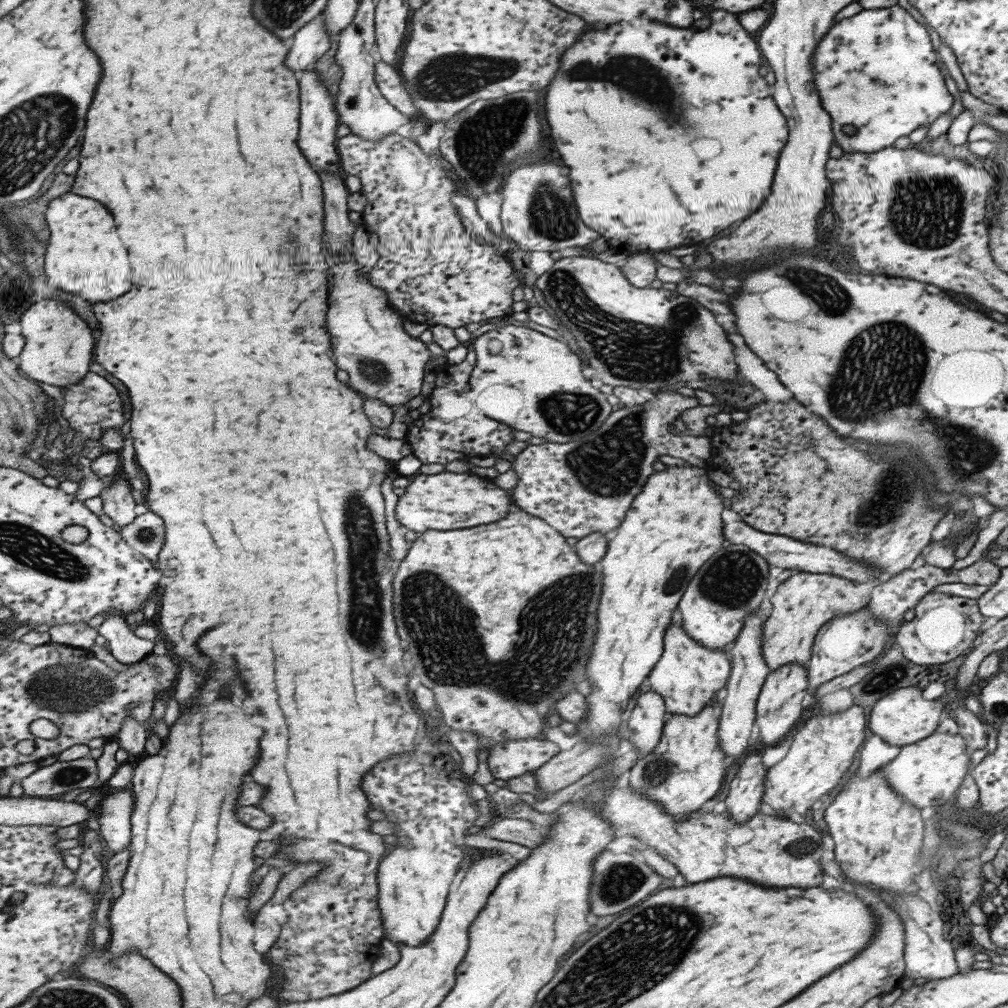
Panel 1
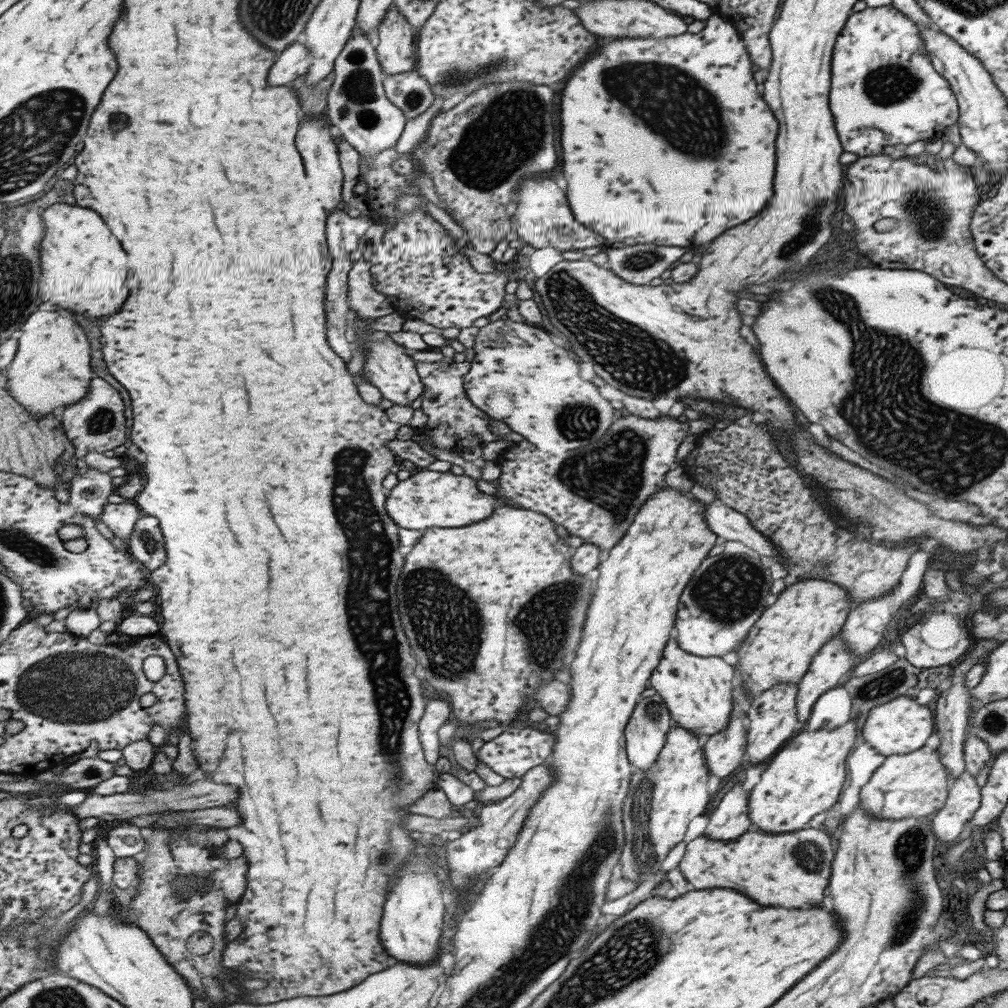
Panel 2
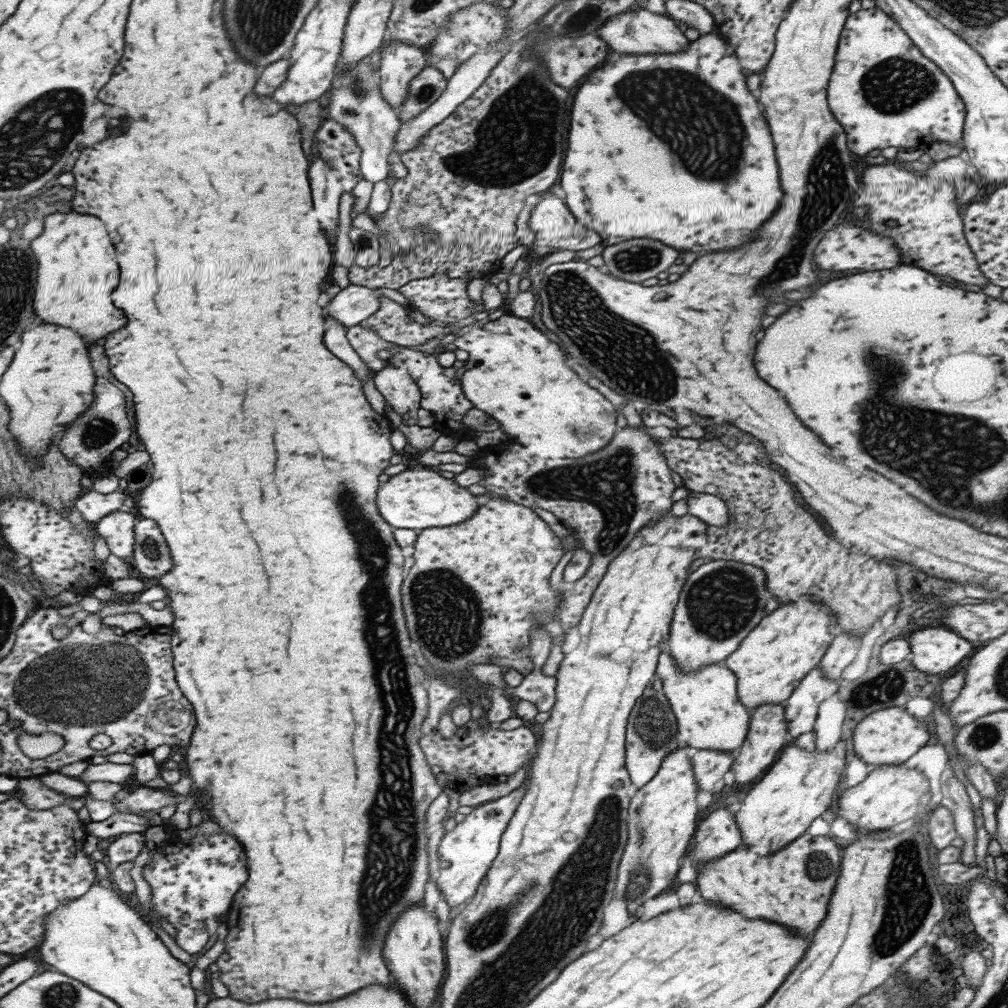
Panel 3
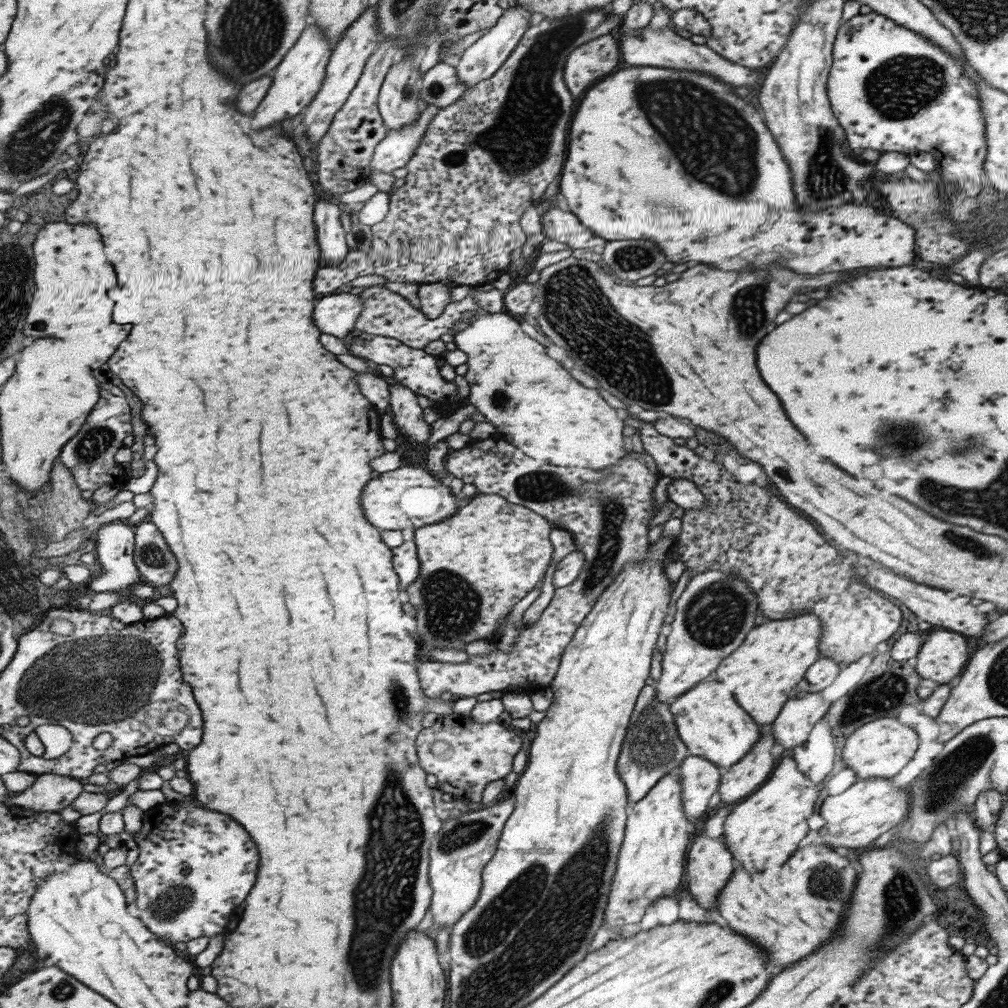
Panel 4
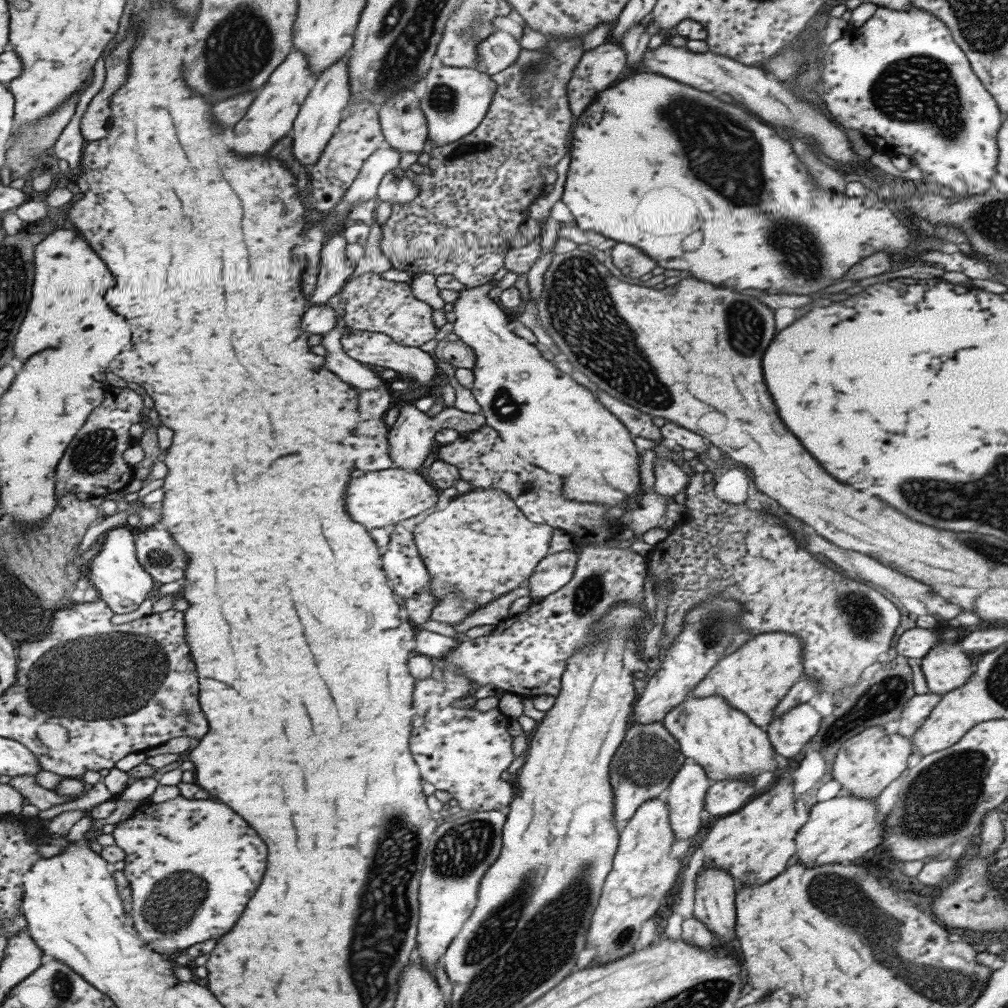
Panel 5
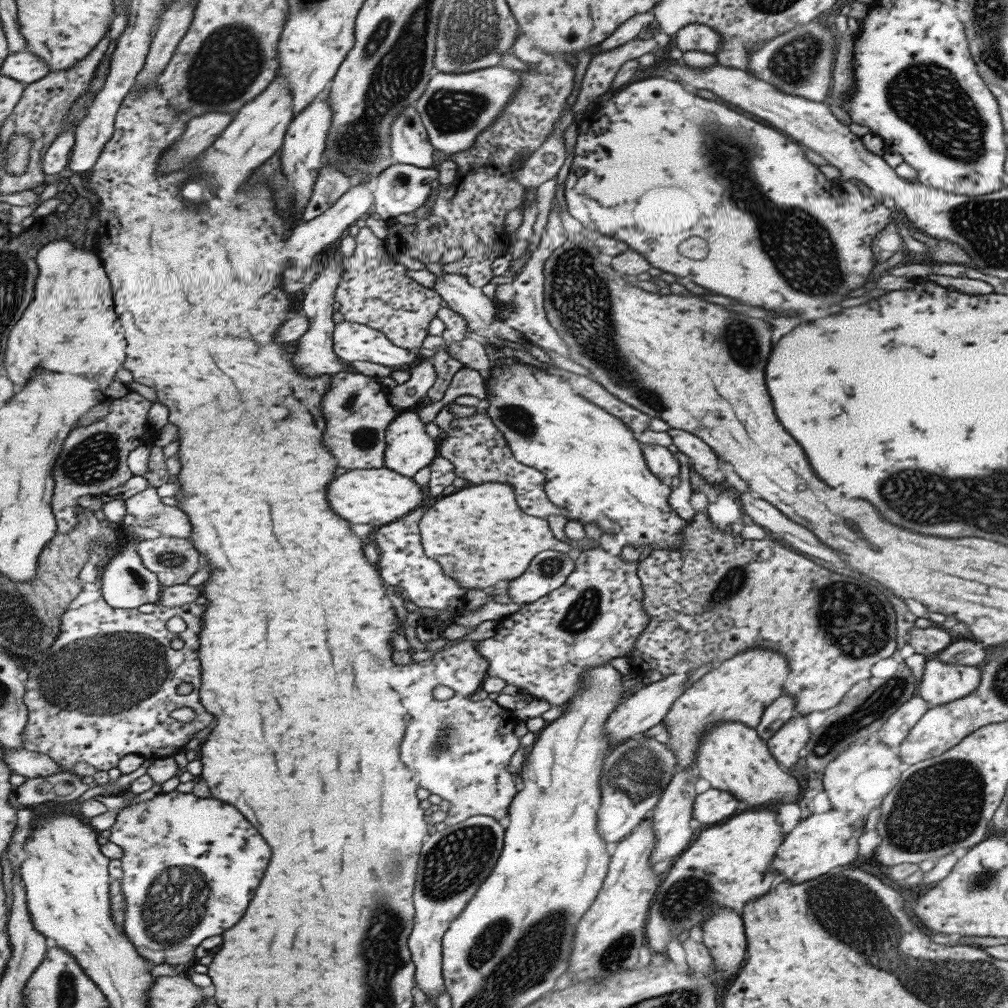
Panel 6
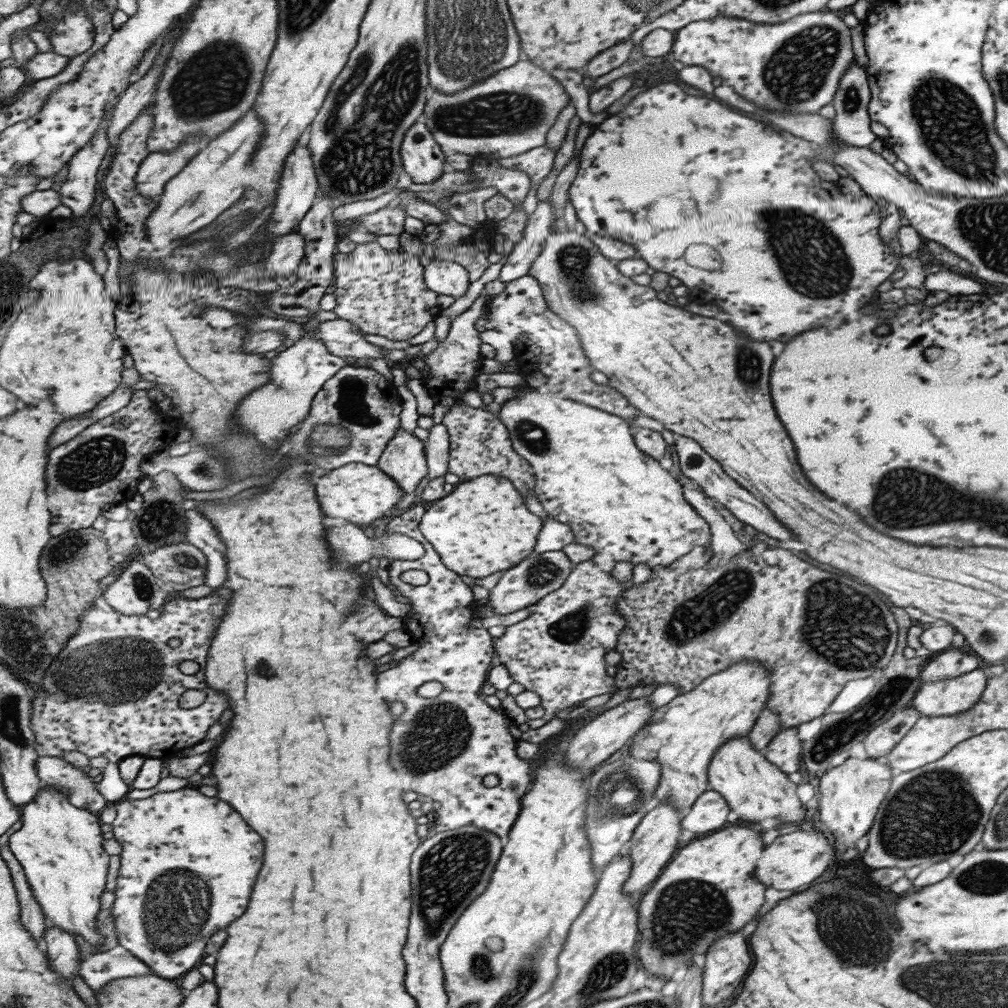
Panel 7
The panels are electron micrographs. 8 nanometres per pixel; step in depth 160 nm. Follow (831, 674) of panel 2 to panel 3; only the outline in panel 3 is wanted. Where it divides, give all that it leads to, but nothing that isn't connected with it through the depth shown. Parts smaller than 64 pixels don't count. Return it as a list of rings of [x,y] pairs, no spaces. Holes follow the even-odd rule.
[[[819,667],[805,674],[783,702],[785,726],[791,738],[812,731],[817,705],[835,692],[839,692],[838,681],[827,678]]]

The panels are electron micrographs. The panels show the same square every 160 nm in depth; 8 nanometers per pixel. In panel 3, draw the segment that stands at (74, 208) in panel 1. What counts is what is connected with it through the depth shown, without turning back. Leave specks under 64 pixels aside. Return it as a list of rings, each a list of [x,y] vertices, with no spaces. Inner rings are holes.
[[[77,212],[47,215],[45,224],[44,233],[33,241],[34,253],[41,264],[35,302],[37,316],[43,322],[81,330],[89,342],[99,342],[123,328],[127,318],[111,298],[121,284],[121,268],[105,224],[97,216]]]

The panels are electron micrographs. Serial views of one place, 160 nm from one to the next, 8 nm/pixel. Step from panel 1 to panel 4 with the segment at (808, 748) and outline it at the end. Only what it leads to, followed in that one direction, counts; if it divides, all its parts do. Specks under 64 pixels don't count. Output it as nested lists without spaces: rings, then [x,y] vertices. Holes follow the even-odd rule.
[[[791,757],[778,758],[764,783],[749,794],[741,804],[737,804],[723,823],[721,836],[733,860],[737,860],[735,866],[745,866],[749,870],[769,870],[775,866],[780,867],[789,858],[791,850],[797,848],[799,840],[807,834],[808,826],[805,820],[807,816],[813,814],[813,804],[819,796],[821,786],[823,782],[814,783],[811,779],[807,779],[806,774],[797,768],[797,763]]]

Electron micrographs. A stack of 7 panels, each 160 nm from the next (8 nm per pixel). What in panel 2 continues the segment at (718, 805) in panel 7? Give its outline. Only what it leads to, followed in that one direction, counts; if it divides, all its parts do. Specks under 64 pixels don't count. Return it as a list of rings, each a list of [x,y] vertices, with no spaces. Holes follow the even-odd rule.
[[[779,683],[761,691],[757,696],[750,699],[749,708],[744,713],[746,728],[747,762],[750,765],[769,761],[782,745],[797,732],[802,730],[796,717],[797,685]]]

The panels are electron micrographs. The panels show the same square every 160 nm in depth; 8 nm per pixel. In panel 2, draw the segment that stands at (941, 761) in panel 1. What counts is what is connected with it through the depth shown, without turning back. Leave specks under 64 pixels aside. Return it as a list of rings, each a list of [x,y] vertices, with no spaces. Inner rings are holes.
[[[924,745],[917,750],[907,754],[892,754],[884,757],[884,761],[871,773],[868,781],[859,789],[858,805],[866,813],[872,814],[878,819],[900,819],[917,817],[927,820],[936,810],[945,804],[948,795],[950,779],[948,768],[940,761],[940,754],[934,750],[927,749]]]

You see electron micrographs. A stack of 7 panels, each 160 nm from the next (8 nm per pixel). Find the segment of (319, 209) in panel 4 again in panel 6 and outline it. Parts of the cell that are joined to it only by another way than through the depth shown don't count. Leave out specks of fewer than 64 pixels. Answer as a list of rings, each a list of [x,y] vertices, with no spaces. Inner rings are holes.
[[[329,257],[329,262],[322,264],[323,268],[315,276],[315,282],[308,286],[304,294],[301,313],[310,318],[310,329],[300,338],[297,344],[298,351],[292,356],[296,367],[304,375],[318,377],[322,374],[340,373],[346,367],[335,351],[336,322],[334,321],[333,304],[336,301],[336,292],[344,280],[343,259],[337,261]]]

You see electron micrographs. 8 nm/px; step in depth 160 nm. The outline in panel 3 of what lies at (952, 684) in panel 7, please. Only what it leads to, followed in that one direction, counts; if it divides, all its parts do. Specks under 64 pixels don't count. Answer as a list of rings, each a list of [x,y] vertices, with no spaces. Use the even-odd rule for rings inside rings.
[[[924,626],[913,632],[907,641],[910,650],[907,663],[925,674],[947,674],[971,652],[970,641],[943,626]]]

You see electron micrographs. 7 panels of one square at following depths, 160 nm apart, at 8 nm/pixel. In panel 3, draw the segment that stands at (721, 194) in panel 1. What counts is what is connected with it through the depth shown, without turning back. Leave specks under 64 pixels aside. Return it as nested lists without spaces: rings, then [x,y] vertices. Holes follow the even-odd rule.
[[[713,29],[709,34],[700,34],[694,41],[688,41],[682,51],[671,54],[638,54],[625,55],[613,52],[609,62],[598,66],[587,74],[585,84],[580,84],[575,96],[573,108],[573,126],[569,134],[569,152],[565,156],[565,174],[561,176],[561,186],[567,194],[569,210],[576,219],[589,230],[597,230],[607,246],[631,240],[631,238],[651,238],[659,240],[665,246],[687,252],[711,252],[735,248],[743,242],[751,242],[753,232],[759,224],[765,222],[779,206],[782,190],[779,188],[778,168],[775,166],[774,144],[770,135],[769,125],[761,108],[751,96],[745,85],[746,74],[740,67],[728,42],[721,38]]]

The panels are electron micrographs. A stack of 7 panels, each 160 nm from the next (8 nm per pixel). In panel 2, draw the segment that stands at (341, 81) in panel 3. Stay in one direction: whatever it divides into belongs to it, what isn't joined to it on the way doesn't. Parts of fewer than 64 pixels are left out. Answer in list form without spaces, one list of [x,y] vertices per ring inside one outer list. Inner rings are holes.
[[[355,30],[336,60],[336,79],[330,90],[326,114],[337,133],[361,154],[361,174],[368,171],[370,160],[379,152],[396,146],[408,123],[408,116],[391,103],[384,87],[385,74],[378,59],[376,38]]]

